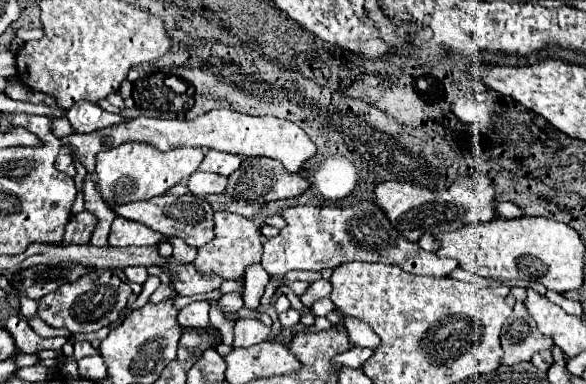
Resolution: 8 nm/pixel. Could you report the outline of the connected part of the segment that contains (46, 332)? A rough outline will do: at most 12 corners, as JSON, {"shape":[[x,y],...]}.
{"shape":[[37,315],[28,321],[41,337],[73,334],[65,328],[53,328]]}

